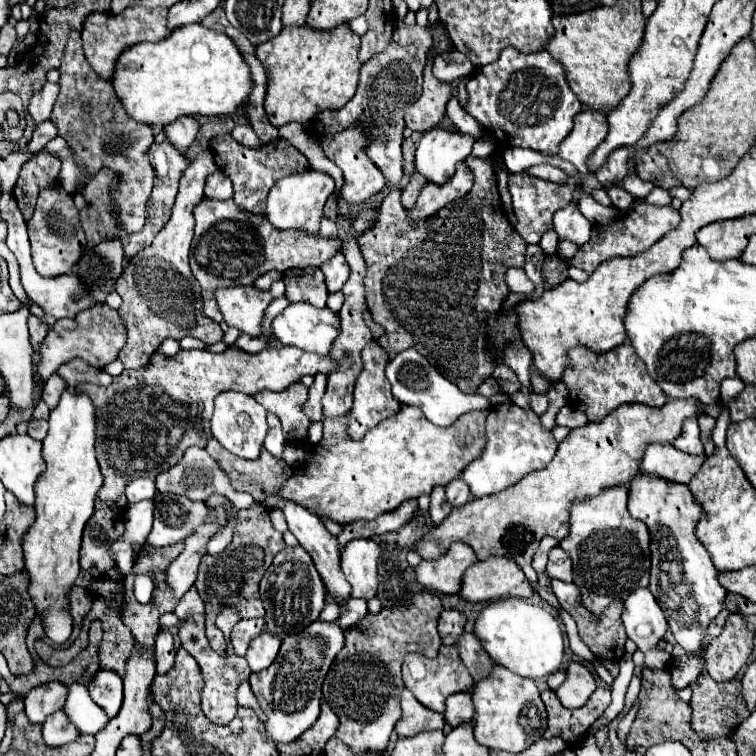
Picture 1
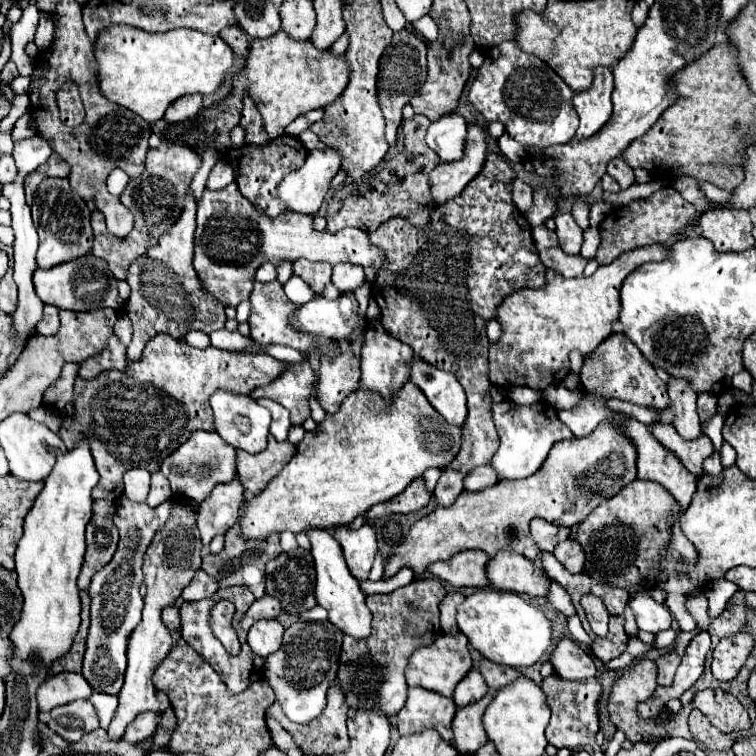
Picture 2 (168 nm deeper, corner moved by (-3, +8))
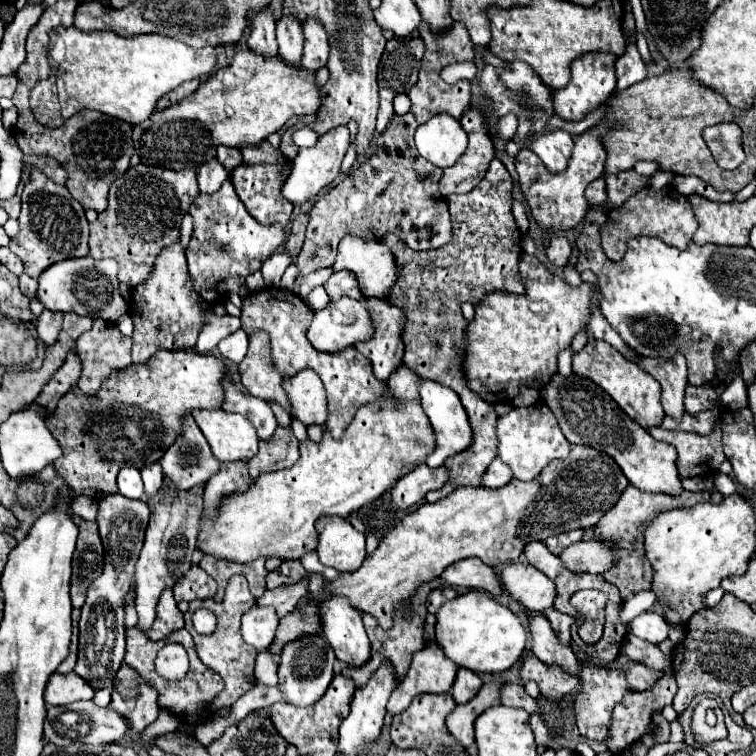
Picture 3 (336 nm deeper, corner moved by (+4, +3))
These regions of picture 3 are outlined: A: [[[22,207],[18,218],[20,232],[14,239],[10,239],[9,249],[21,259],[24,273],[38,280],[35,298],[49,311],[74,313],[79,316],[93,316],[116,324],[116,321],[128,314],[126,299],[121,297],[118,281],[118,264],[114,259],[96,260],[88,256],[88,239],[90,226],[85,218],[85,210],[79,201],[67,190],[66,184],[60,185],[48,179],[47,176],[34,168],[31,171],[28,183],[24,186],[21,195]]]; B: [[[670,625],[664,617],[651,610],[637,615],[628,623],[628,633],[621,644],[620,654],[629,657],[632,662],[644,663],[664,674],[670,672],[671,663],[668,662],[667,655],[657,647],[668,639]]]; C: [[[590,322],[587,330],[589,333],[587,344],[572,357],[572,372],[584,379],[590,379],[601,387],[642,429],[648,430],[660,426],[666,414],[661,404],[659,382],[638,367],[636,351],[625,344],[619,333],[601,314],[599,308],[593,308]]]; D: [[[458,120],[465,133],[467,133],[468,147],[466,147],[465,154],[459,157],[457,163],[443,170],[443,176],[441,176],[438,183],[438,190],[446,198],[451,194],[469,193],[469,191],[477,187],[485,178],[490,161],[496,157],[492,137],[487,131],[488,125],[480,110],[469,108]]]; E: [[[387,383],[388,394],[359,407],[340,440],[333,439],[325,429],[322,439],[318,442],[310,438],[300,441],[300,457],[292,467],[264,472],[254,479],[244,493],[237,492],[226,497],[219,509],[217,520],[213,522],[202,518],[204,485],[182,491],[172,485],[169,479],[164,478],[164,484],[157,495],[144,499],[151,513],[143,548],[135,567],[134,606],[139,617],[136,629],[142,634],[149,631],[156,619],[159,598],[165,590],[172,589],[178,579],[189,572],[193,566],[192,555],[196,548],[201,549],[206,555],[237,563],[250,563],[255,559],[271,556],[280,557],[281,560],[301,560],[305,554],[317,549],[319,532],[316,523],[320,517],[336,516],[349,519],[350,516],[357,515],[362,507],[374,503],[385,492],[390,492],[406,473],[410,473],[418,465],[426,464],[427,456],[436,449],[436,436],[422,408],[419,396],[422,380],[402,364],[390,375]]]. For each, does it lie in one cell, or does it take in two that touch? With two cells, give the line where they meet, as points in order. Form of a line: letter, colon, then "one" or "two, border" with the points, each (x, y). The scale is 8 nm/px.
A: two, border (87, 256), (68, 258), (53, 263), (38, 279)
B: two, border (628, 632), (642, 640), (656, 645)
C: two, border (589, 335), (612, 344), (628, 360), (635, 361)
D: one
E: two, border (202, 518), (197, 535), (198, 547)

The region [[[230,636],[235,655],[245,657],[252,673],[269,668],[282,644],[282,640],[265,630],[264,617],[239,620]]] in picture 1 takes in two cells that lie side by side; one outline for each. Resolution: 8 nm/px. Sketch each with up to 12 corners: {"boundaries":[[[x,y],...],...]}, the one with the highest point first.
{"boundaries":[[[264,617],[239,620],[230,643],[246,656],[249,644],[265,630]],[[264,630],[247,649],[252,673],[269,668],[282,640]]]}

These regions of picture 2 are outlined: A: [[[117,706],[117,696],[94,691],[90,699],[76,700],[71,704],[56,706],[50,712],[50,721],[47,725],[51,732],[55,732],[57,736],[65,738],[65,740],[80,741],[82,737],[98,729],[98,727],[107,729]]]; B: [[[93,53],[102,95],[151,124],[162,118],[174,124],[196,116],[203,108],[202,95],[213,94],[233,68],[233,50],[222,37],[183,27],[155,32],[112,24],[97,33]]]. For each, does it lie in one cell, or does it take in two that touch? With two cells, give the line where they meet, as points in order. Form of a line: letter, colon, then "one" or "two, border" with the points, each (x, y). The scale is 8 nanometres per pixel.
A: two, border (89, 699), (96, 710), (100, 726)
B: two, border (201, 95), (198, 92), (194, 92), (177, 97), (166, 108), (163, 117)

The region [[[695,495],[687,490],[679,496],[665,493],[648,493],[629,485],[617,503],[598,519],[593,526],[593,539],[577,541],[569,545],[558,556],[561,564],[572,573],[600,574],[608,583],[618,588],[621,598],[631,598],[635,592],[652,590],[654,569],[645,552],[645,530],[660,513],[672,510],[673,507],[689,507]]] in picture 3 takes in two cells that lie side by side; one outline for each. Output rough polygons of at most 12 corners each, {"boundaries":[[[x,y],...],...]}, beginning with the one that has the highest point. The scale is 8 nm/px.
{"boundaries":[[[629,485],[593,526],[616,563],[600,575],[621,598],[652,590],[645,530],[695,495]],[[587,539],[558,556],[572,573],[600,574],[616,563],[608,543]]]}

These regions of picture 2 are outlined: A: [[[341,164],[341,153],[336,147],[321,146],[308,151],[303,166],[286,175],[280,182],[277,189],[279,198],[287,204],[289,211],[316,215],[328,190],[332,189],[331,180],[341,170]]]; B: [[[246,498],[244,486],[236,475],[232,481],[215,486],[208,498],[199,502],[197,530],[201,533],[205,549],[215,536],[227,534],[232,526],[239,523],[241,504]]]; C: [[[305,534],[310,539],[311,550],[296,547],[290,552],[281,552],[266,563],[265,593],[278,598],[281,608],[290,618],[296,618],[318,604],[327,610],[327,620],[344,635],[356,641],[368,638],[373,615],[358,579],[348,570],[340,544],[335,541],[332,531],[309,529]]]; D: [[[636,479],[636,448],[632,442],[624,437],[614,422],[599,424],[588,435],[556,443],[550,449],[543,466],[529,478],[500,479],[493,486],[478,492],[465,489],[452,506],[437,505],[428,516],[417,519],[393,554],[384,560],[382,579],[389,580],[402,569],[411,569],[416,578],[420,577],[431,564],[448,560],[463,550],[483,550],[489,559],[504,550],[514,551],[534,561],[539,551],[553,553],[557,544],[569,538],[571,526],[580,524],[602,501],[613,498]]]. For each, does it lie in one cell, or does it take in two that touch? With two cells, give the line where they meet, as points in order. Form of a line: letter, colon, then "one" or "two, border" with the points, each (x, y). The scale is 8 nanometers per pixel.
A: one
B: one
C: two, border (311, 550), (310, 553), (315, 570), (313, 594), (317, 603)
D: two, border (569, 527), (552, 524), (543, 518), (535, 517), (530, 522), (530, 535), (539, 550)

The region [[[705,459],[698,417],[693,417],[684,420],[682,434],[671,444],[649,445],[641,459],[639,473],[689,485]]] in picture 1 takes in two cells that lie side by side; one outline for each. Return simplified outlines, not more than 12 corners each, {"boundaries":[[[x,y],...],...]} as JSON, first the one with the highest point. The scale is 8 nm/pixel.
{"boundaries":[[[698,417],[684,420],[672,444],[691,456],[704,455]],[[653,443],[639,473],[689,485],[705,459]]]}

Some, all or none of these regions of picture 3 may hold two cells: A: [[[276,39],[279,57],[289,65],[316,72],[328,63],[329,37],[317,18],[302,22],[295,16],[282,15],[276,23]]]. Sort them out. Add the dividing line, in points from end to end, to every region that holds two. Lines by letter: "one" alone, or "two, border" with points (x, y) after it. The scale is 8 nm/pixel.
A: two, border (304, 22), (302, 25), (303, 47), (300, 59), (301, 65)

